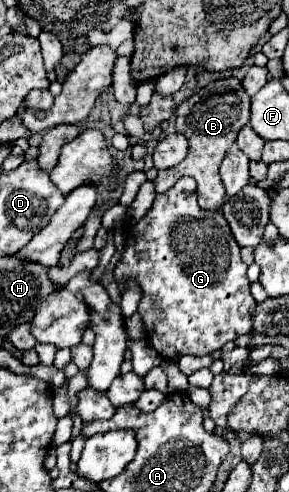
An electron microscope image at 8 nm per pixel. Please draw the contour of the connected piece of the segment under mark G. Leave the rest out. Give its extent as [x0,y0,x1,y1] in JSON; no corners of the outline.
[114,177,256,361]

